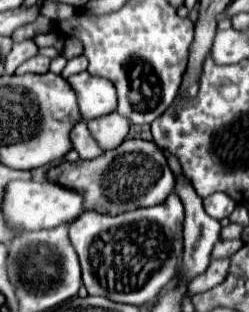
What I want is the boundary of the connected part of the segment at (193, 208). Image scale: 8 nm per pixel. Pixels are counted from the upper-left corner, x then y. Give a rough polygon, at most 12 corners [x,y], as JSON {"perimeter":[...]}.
{"perimeter":[[176,175],[176,195],[184,205],[186,279],[210,263],[220,223],[210,219],[190,179]]}

